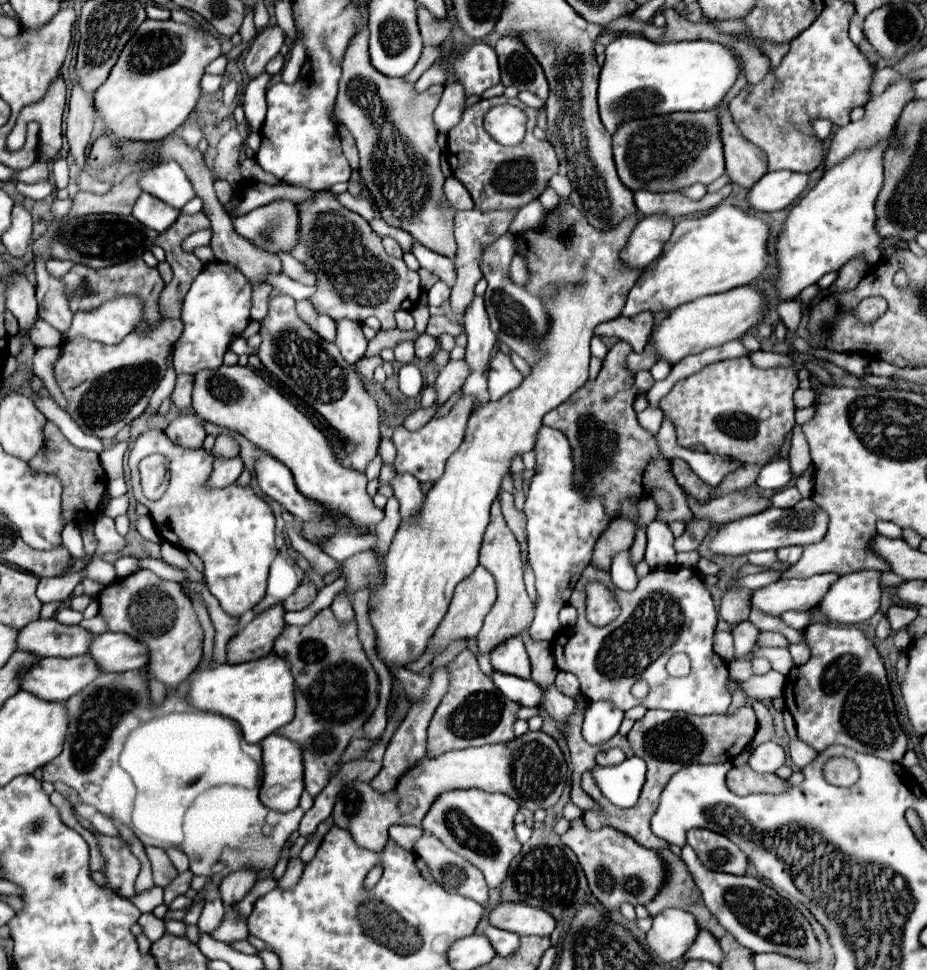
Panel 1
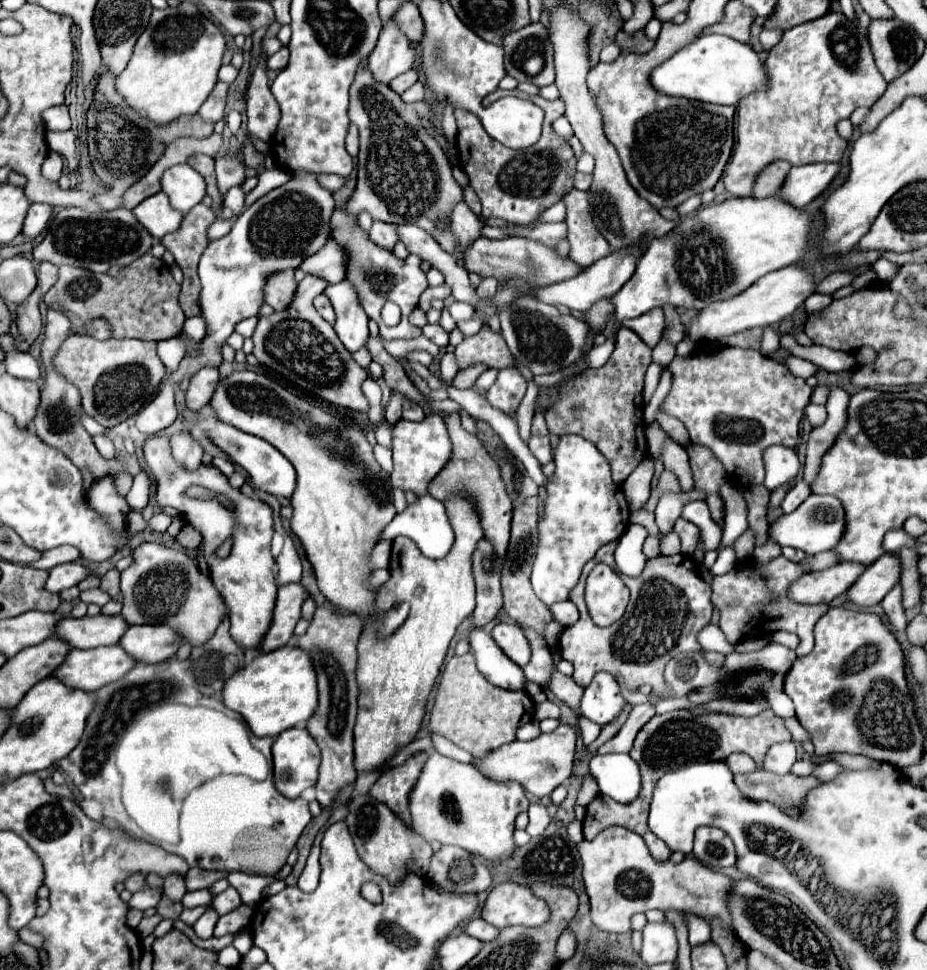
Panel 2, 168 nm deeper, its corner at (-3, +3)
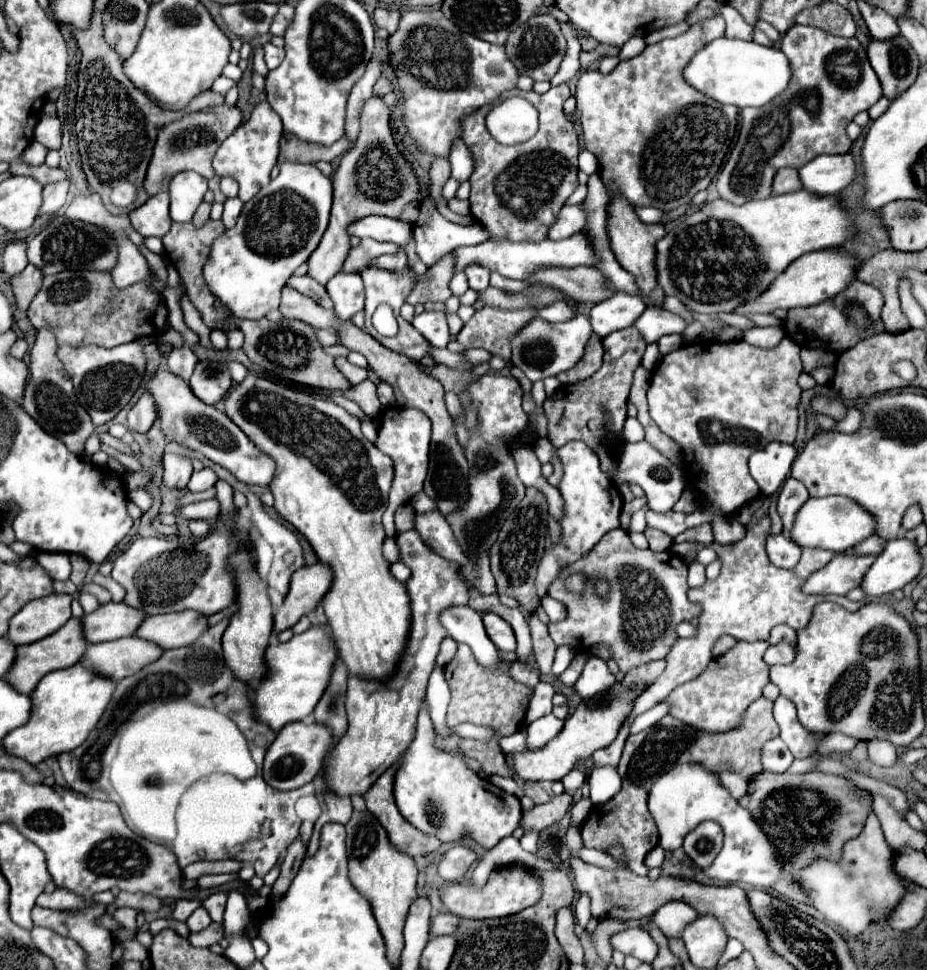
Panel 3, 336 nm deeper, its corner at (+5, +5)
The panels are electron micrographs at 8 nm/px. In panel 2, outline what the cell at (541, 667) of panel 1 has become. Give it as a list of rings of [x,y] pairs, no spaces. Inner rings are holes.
[[[527,497],[521,505],[513,509],[513,523],[511,523],[511,543],[507,557],[503,559],[503,575],[501,575],[501,587],[505,597],[505,611],[509,617],[517,621],[517,625],[533,629],[535,633],[541,633],[545,637],[545,627],[549,621],[553,621],[551,611],[537,599],[537,595],[531,589],[531,565],[537,551],[537,517],[539,517],[539,505],[537,497]]]

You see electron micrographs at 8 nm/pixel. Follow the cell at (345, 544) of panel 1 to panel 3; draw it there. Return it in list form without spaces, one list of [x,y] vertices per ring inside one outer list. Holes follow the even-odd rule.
[[[439,511],[417,515],[415,529],[437,555],[457,563],[459,567],[465,565],[465,551],[461,551],[461,545],[457,543],[457,539],[453,539],[453,531]]]

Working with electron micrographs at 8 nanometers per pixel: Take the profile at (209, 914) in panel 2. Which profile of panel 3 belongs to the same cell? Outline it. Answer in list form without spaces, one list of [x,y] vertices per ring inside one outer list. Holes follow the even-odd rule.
[[[199,907],[199,909],[195,909],[191,913],[191,917],[187,919],[187,925],[189,925],[191,931],[203,931],[203,929],[207,929],[211,925],[211,917],[203,907]]]

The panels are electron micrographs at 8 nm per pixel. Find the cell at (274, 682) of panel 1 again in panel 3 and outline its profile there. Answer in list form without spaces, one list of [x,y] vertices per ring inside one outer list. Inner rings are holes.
[[[313,625],[301,635],[293,635],[287,643],[271,643],[265,653],[265,663],[269,667],[267,677],[259,683],[255,695],[255,715],[259,721],[267,723],[271,729],[279,731],[287,723],[307,719],[315,705],[319,703],[325,687],[329,685],[333,667],[337,661],[335,641],[331,637],[329,627]]]

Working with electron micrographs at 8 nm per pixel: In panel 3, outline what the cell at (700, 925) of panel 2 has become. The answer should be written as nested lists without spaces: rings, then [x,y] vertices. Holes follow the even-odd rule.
[[[669,901],[653,913],[651,923],[665,937],[681,937],[683,929],[689,923],[693,923],[695,919],[697,919],[697,911],[693,911],[693,907],[689,907],[687,903],[681,903],[681,901]]]

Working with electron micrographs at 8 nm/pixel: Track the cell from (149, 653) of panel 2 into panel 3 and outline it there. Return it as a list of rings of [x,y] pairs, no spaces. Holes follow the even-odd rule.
[[[177,611],[147,617],[135,635],[149,639],[163,649],[175,649],[195,643],[207,627],[207,617],[201,617],[199,611]]]

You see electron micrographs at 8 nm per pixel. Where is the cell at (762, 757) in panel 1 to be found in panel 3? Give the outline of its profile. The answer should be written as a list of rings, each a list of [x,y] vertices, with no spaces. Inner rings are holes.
[[[777,737],[763,745],[763,767],[771,773],[785,773],[793,763],[793,755],[787,745]]]

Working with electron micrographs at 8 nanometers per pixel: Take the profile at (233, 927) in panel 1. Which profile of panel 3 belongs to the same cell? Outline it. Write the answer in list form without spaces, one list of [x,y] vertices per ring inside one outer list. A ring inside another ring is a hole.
[[[211,923],[207,929],[203,929],[199,933],[189,933],[187,941],[195,947],[209,947],[209,945],[215,945],[221,937],[223,937],[223,925]]]

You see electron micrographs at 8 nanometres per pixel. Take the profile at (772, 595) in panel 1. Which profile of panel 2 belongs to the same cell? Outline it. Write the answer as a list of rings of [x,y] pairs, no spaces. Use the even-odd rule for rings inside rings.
[[[837,563],[829,569],[805,573],[797,581],[789,585],[787,597],[801,605],[817,605],[817,603],[831,603],[835,597],[845,593],[849,585],[861,575],[865,567],[859,563]]]

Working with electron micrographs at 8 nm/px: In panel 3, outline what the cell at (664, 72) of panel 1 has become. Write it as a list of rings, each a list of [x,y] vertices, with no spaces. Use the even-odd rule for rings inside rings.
[[[721,37],[703,47],[691,59],[691,63],[685,67],[685,79],[719,103],[729,103],[739,109],[763,107],[785,91],[791,79],[791,67],[785,53],[777,47],[763,47],[755,41]]]

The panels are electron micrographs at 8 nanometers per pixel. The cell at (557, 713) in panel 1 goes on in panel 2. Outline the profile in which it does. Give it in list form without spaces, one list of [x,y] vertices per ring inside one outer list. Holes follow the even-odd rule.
[[[525,629],[525,635],[527,635],[529,643],[531,643],[533,655],[531,655],[531,661],[523,667],[523,673],[525,673],[527,681],[537,683],[539,687],[547,689],[547,685],[549,685],[549,681],[551,681],[551,675],[553,675],[551,649],[545,645],[545,641],[543,641],[537,633]]]

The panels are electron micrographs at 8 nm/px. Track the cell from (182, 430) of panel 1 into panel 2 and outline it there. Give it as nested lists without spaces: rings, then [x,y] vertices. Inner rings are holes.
[[[181,431],[175,433],[171,437],[171,449],[173,449],[173,457],[177,459],[179,465],[183,465],[185,469],[197,469],[203,457],[203,447],[191,437],[189,431]]]

